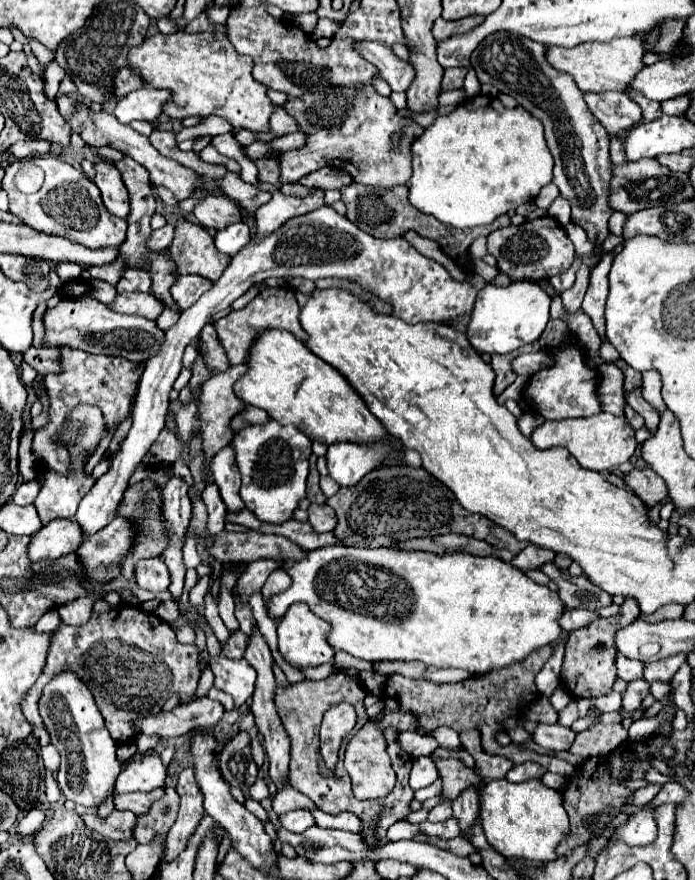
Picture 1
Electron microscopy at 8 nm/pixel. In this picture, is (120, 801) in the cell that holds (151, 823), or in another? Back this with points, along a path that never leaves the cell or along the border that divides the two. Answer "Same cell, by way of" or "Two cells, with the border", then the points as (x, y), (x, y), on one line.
Two cells, with the border (138, 816), (145, 816), (149, 812), (149, 809), (152, 809), (152, 806), (156, 804), (157, 801), (162, 800), (162, 798), (165, 796), (164, 787)

